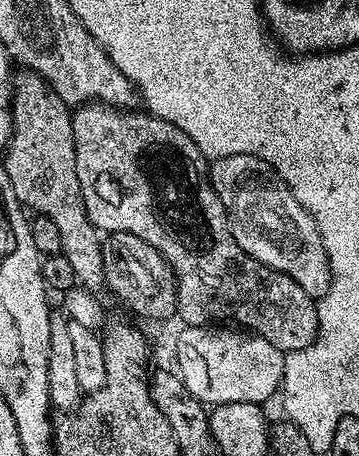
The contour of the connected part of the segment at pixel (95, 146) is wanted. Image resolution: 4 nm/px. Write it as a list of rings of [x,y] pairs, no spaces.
[[[86,102],[72,113],[75,174],[79,178],[79,190],[83,194],[83,206],[87,210],[87,218],[102,233],[130,232],[135,234],[135,238],[143,238],[143,242],[151,242],[151,246],[155,246],[155,250],[159,250],[159,254],[163,254],[163,258],[171,266],[173,276],[177,279],[175,316],[178,321],[182,320],[180,322],[182,325],[209,326],[214,322],[232,322],[234,325],[248,330],[254,336],[261,336],[267,342],[271,342],[271,346],[275,346],[286,354],[311,346],[313,339],[317,336],[317,306],[314,297],[309,296],[307,290],[303,290],[303,286],[299,286],[299,282],[287,278],[287,274],[283,274],[279,270],[271,270],[267,266],[263,266],[263,262],[248,256],[243,250],[243,246],[239,246],[239,242],[235,242],[229,229],[227,210],[223,206],[223,202],[219,202],[219,194],[215,194],[213,184],[209,181],[210,161],[201,153],[199,146],[195,146],[195,142],[191,142],[191,138],[187,138],[187,134],[183,134],[183,130],[179,130],[179,126],[152,115],[148,111],[137,111],[115,108],[111,104]]]

